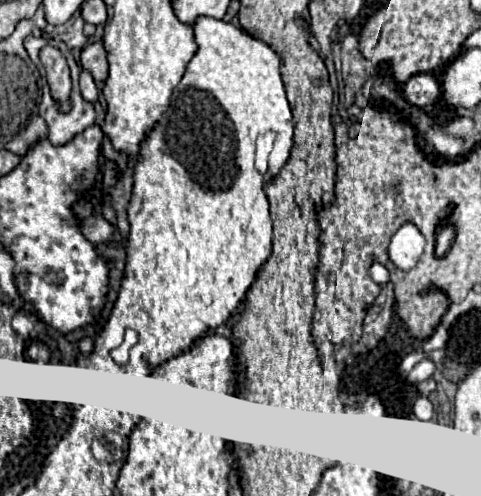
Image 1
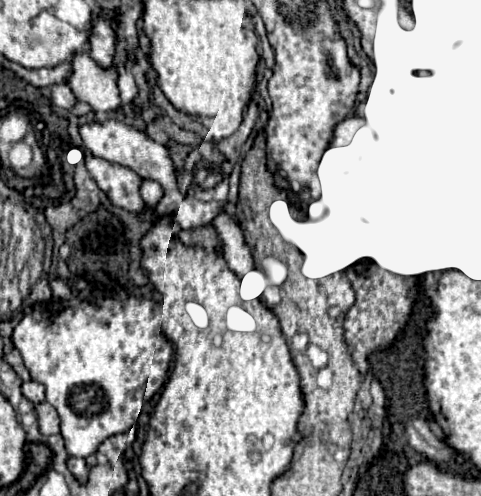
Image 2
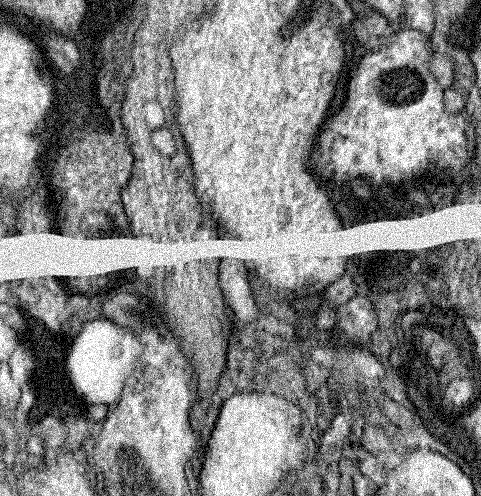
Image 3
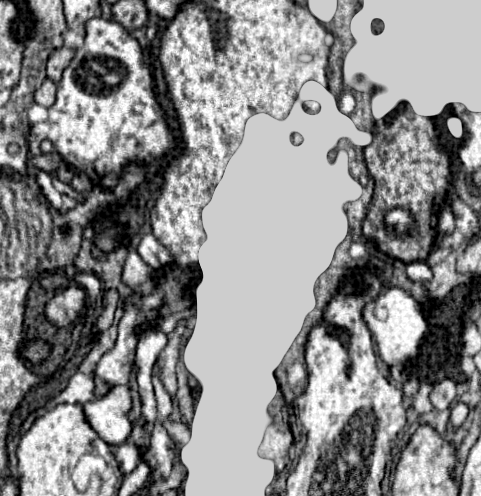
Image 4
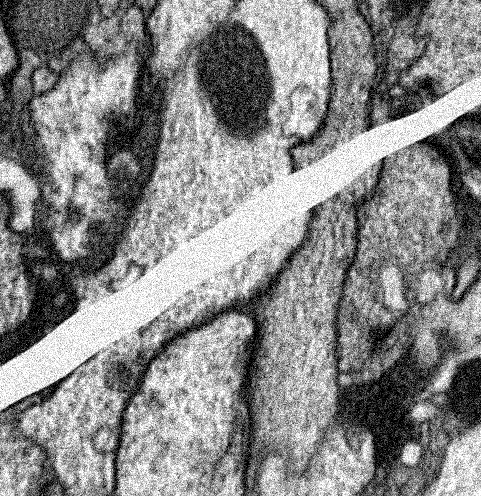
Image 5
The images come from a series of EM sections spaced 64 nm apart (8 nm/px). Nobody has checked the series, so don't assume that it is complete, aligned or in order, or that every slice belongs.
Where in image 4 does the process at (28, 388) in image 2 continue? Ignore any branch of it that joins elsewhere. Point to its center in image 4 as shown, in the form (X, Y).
(46, 95)

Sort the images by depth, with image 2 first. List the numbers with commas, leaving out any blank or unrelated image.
2, 3, 4, 5, 1

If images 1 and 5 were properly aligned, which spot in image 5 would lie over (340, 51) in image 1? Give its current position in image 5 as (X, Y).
(392, 29)

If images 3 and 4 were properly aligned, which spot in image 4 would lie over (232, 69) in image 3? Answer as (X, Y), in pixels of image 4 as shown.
(266, 58)

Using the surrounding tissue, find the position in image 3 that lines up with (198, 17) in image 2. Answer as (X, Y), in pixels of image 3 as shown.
(265, 489)

